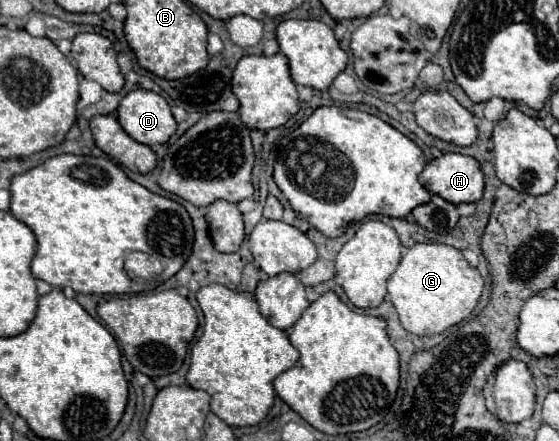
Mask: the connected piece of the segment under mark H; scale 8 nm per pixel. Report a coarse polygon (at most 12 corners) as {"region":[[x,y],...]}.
{"region":[[447,152],[419,182],[447,202],[477,202],[483,172],[473,156]]}

